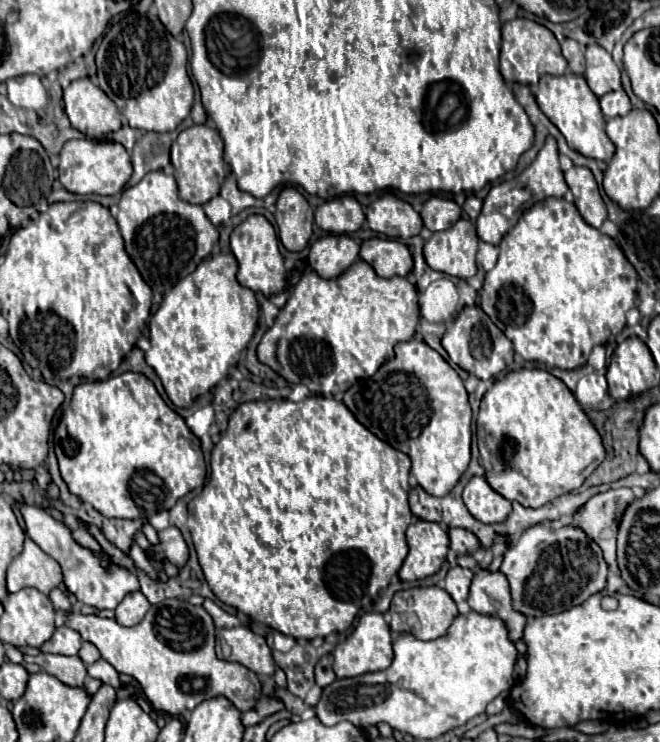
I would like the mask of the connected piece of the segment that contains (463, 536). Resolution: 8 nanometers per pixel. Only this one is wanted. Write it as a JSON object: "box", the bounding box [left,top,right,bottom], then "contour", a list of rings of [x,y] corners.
{"box":[448,528,480,556],"contour":[[[450,528],[448,530],[448,536],[450,536],[450,548],[462,556],[462,554],[474,554],[480,546],[478,538],[474,534],[470,534],[468,530],[462,530],[462,528]]]}

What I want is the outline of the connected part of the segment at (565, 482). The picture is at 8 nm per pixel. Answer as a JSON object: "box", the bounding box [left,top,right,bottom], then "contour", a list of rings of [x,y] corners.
{"box":[476,370,604,508],"contour":[[[514,370],[510,374],[506,374],[502,380],[496,380],[492,384],[492,388],[484,394],[482,398],[482,404],[480,404],[480,412],[478,412],[478,420],[476,420],[476,436],[478,436],[478,450],[480,450],[480,458],[482,458],[482,466],[486,470],[486,480],[488,484],[498,492],[502,494],[504,498],[508,500],[516,500],[520,502],[522,506],[526,508],[540,508],[544,506],[546,502],[554,500],[556,498],[556,492],[572,492],[576,488],[582,486],[582,482],[602,464],[604,460],[604,446],[602,446],[602,440],[600,440],[600,434],[596,432],[596,428],[590,424],[588,416],[584,414],[584,410],[580,408],[580,404],[576,402],[574,394],[566,388],[566,384],[562,380],[558,380],[556,376],[552,376],[550,372],[546,370]]]}

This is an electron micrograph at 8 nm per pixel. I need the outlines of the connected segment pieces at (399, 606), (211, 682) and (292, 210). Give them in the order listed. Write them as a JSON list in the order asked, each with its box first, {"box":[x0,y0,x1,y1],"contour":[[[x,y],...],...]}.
[{"box":[388,586,458,640],"contour":[[[438,586],[410,588],[410,590],[396,592],[388,612],[390,612],[390,628],[392,628],[392,632],[410,632],[420,640],[440,638],[442,634],[446,634],[452,620],[458,616],[454,600],[450,598],[450,594],[446,594],[446,590],[442,590]]]},{"box":[68,600,260,716],"contour":[[[164,600],[148,610],[138,626],[124,628],[116,620],[70,614],[68,626],[92,642],[104,660],[108,660],[120,674],[138,680],[144,696],[156,712],[180,716],[184,710],[194,710],[200,702],[218,696],[228,698],[240,712],[246,712],[260,698],[260,680],[248,668],[236,662],[218,660],[214,652],[216,626],[212,616],[186,600]]]},{"box":[274,188,314,252],"contour":[[[284,188],[280,192],[274,218],[280,242],[286,250],[300,252],[308,246],[314,226],[314,210],[296,188]]]}]

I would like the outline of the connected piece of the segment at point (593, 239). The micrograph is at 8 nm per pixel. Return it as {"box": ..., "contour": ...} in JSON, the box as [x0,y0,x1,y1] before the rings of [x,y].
{"box":[480,198,638,370],"contour":[[[546,198],[536,202],[520,216],[498,248],[498,262],[490,272],[486,272],[480,306],[510,338],[514,352],[524,360],[542,362],[548,368],[574,370],[586,364],[596,344],[604,344],[626,326],[626,312],[634,308],[636,302],[638,272],[610,236],[598,232],[582,220],[574,204],[564,198]]]}

